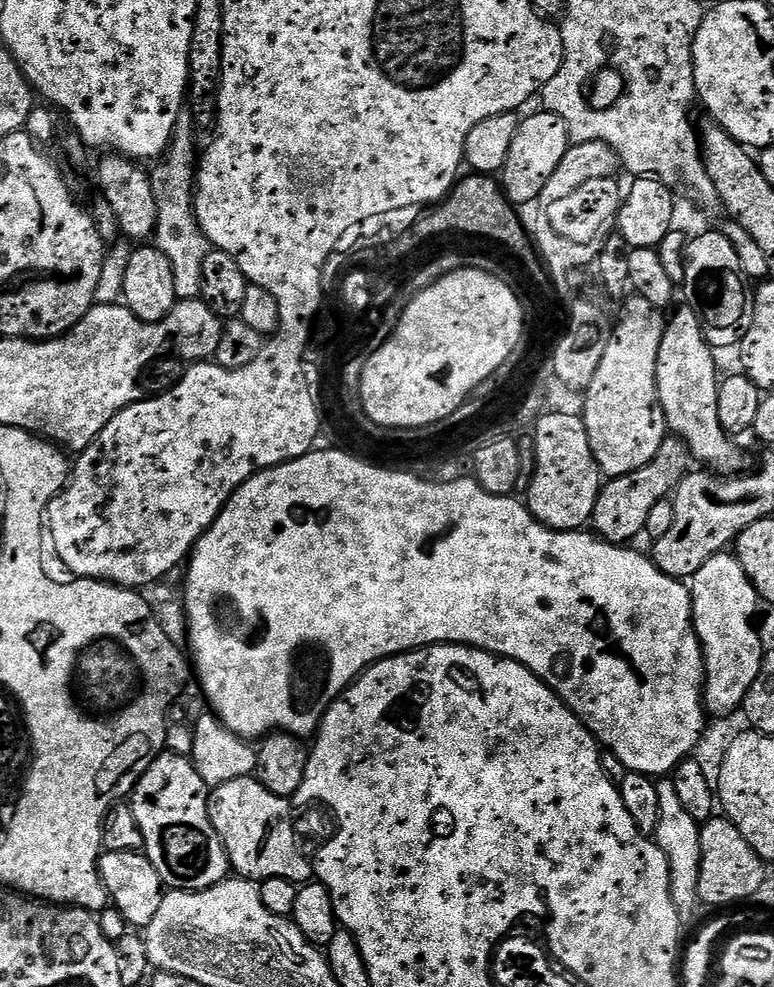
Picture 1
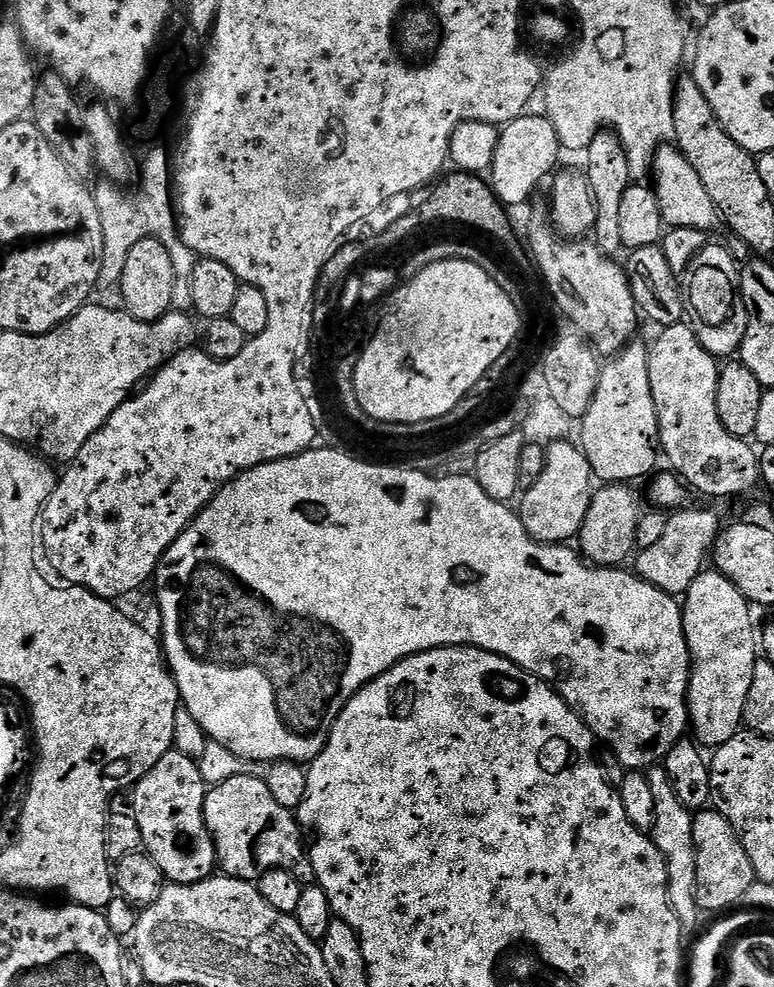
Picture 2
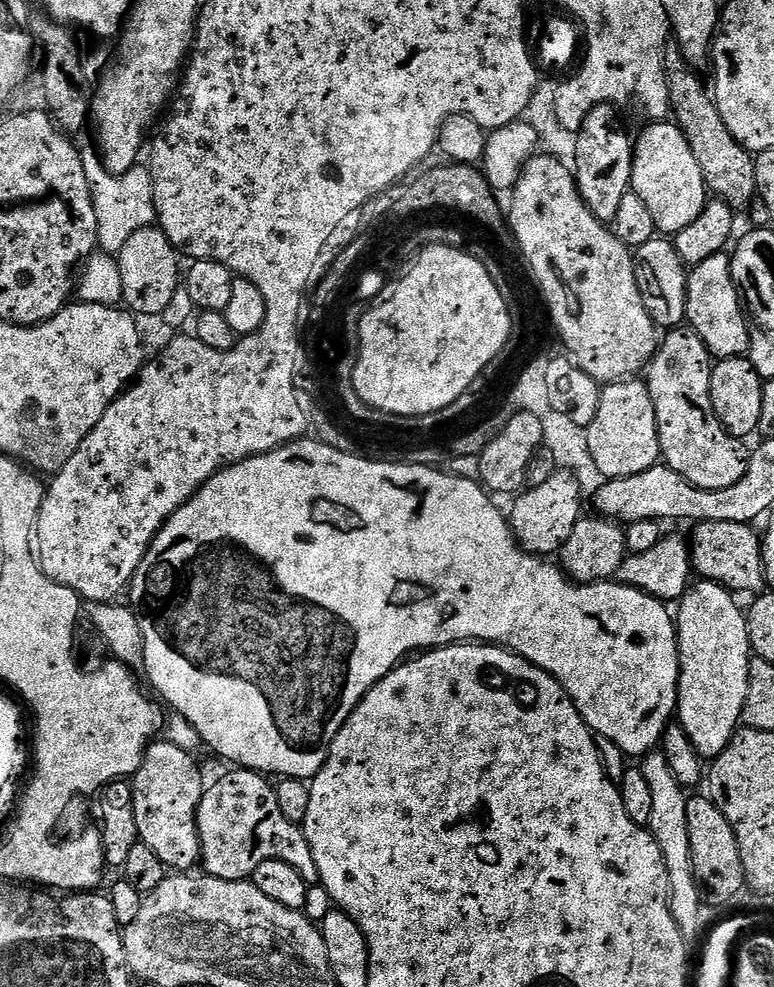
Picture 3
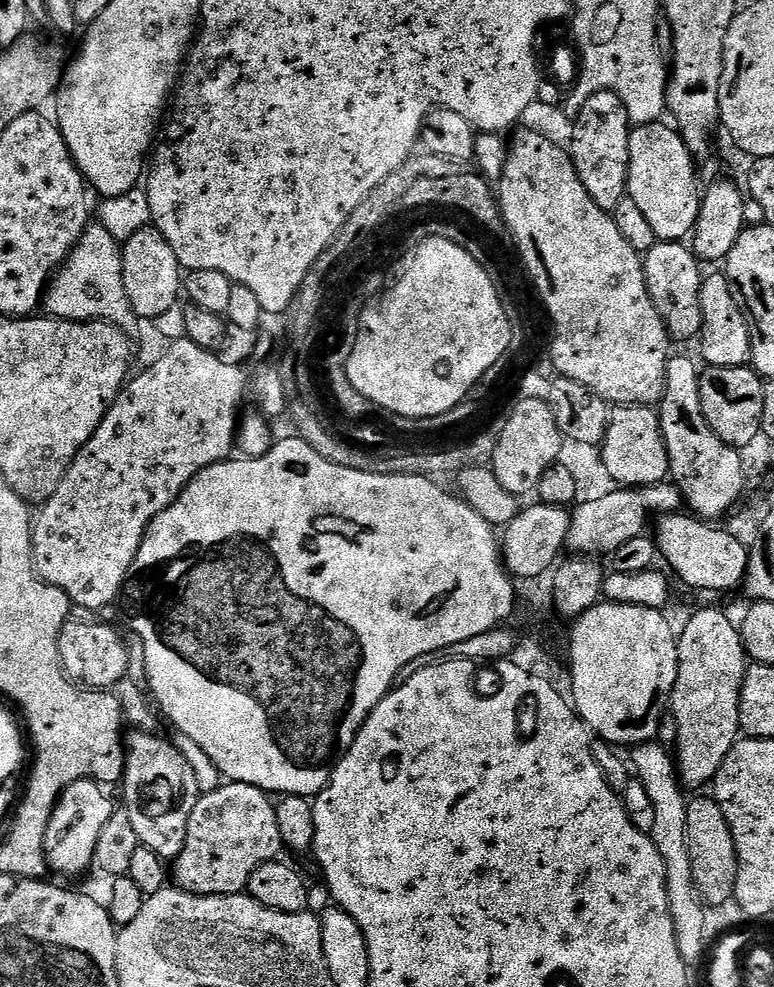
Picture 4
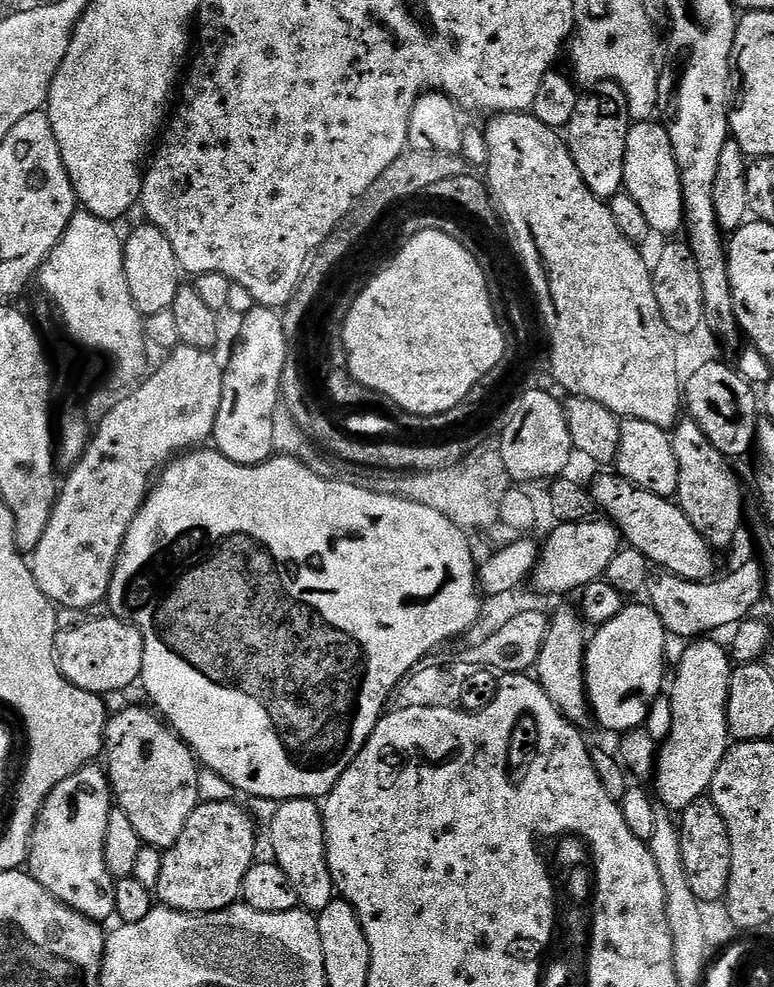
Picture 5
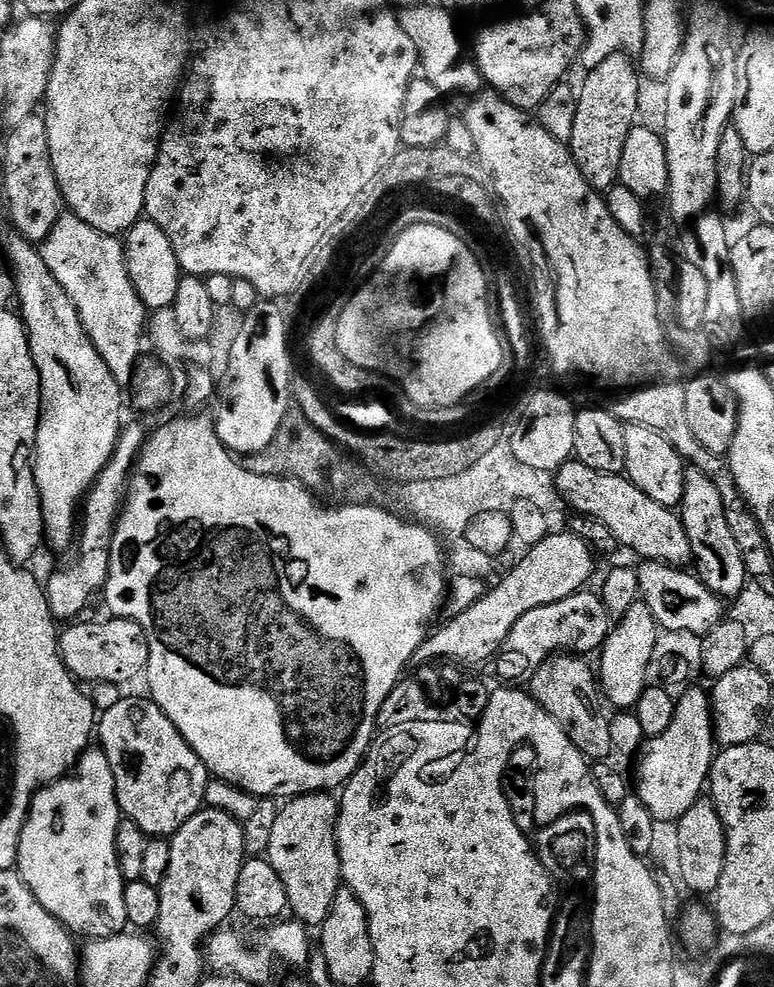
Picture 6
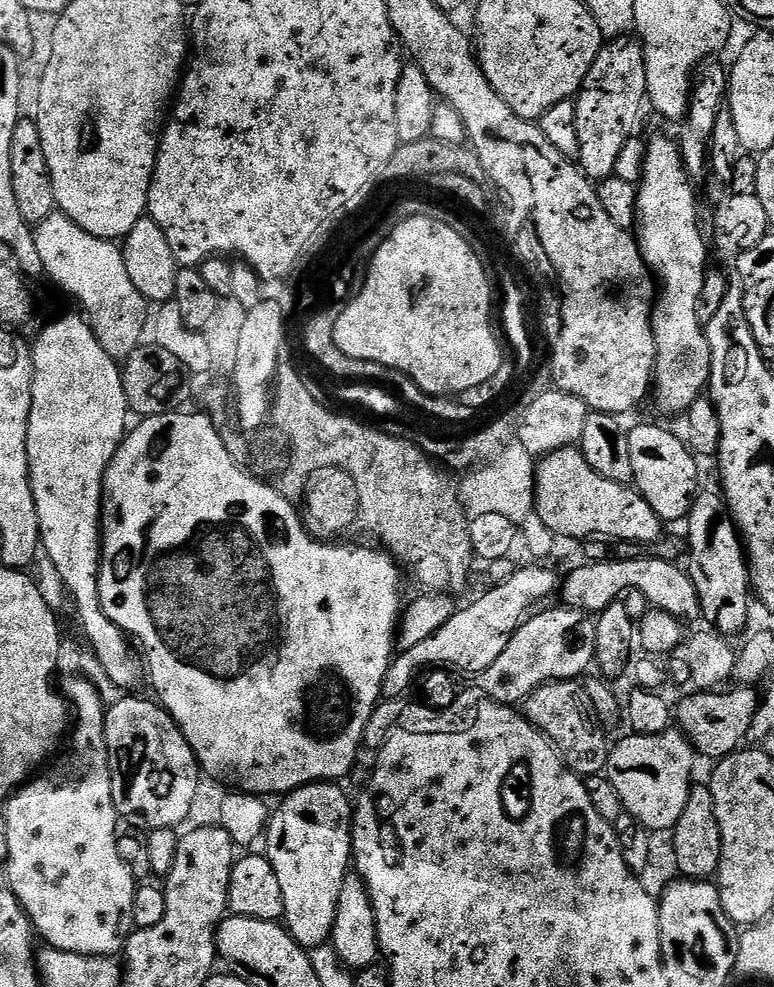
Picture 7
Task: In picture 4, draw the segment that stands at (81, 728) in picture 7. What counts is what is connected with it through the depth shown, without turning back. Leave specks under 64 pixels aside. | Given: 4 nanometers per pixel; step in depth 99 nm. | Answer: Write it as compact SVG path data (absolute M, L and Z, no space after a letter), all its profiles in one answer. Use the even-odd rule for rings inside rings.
M79 780L74 782L60 795L60 802L52 812L48 829L44 835L44 854L48 857L48 866L53 873L61 872L64 876L80 876L92 868L94 846L98 846L98 834L102 834L102 826L106 826L106 818L114 811L114 803L95 780Z

